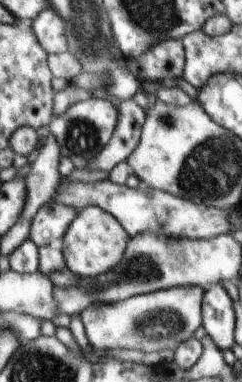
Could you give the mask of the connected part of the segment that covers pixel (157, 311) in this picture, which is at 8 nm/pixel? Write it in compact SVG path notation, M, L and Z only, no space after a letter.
M200 286L167 288L128 297L125 301L92 304L81 314L86 338L92 347L104 352L124 352L126 348L142 352L165 350L170 354L202 324L200 306L203 306L202 296L206 296L204 291Z

